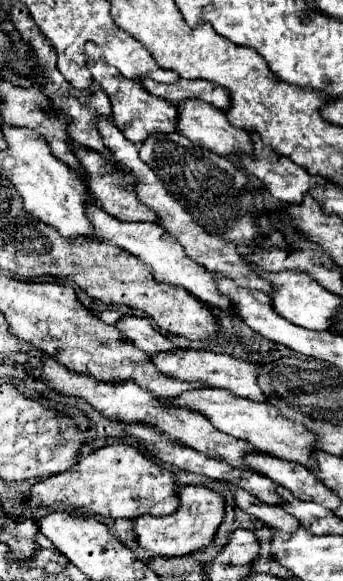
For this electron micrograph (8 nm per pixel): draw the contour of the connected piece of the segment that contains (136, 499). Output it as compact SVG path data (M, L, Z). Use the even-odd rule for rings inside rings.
M112 444L82 456L70 470L34 484L26 498L28 508L50 508L62 504L88 516L104 518L140 518L140 516L168 516L176 512L176 482L170 470L156 466L138 446Z

